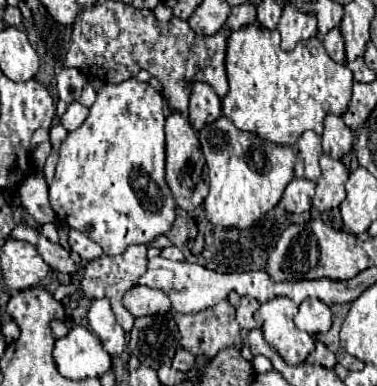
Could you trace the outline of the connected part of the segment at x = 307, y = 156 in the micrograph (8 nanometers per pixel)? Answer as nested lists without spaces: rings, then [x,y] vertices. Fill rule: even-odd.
[[[304,132],[292,146],[292,150],[296,154],[294,176],[316,182],[320,178],[320,166],[318,166],[318,158],[322,154],[320,136],[314,132]]]

